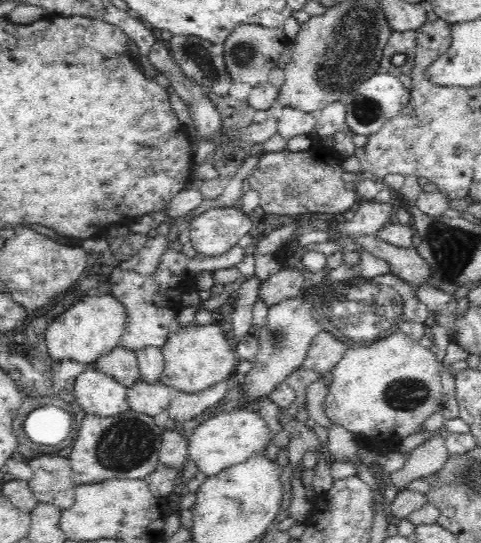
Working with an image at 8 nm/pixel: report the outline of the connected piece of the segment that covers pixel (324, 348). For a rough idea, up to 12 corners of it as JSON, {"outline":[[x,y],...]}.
{"outline":[[321,330],[312,339],[302,368],[331,373],[347,344]]}

